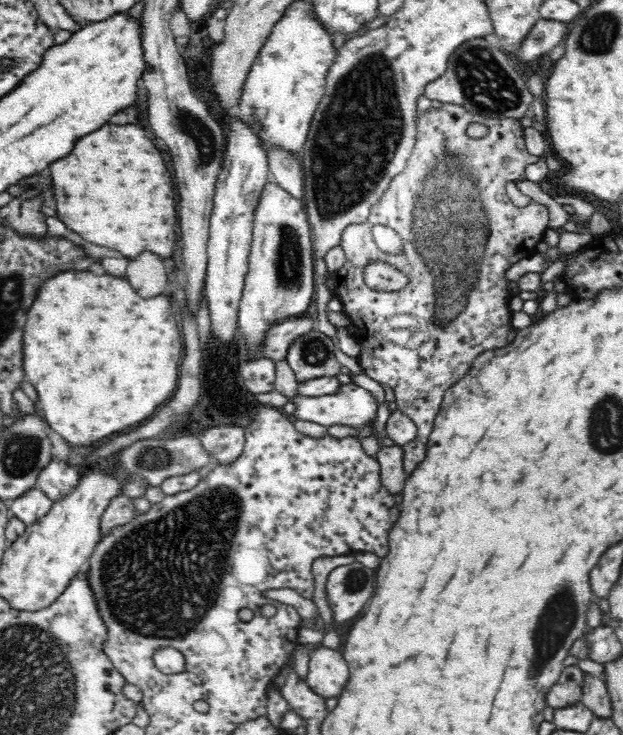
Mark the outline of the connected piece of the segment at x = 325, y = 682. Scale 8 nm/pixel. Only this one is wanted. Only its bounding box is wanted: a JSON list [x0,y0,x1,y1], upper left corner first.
[308,646,350,699]

